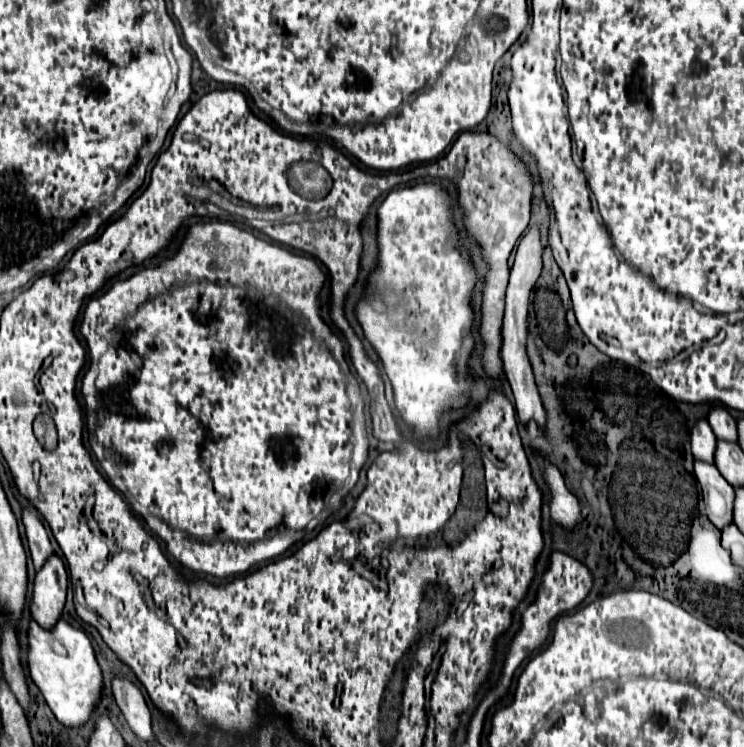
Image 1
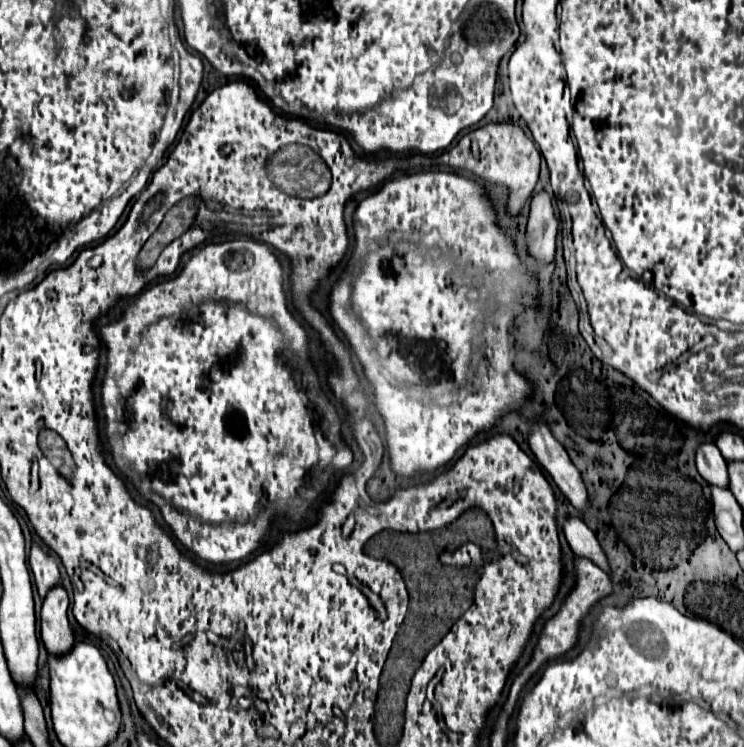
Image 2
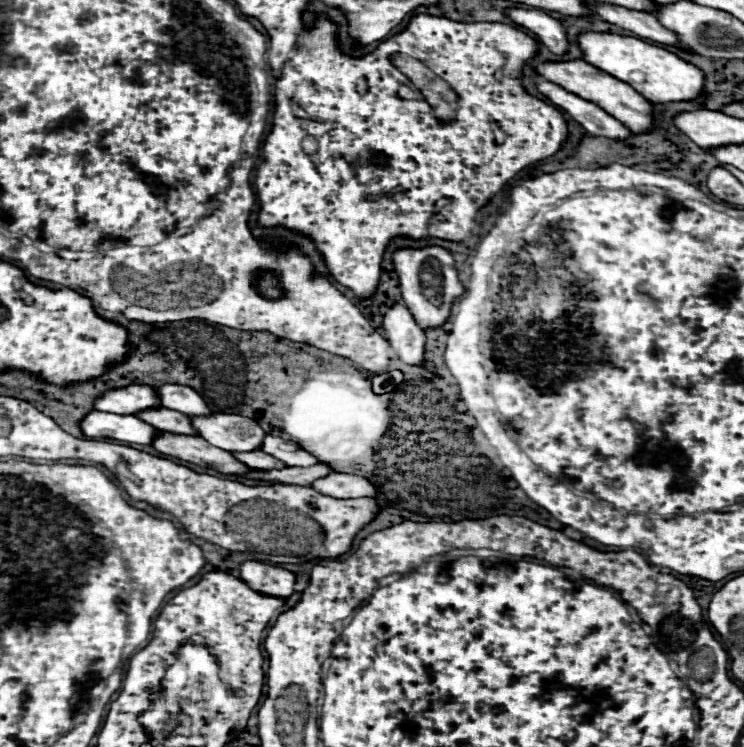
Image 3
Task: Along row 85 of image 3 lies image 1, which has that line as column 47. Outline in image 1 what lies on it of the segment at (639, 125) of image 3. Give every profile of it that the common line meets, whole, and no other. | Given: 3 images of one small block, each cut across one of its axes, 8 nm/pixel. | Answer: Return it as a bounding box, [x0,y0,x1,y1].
[30,554,68,628]

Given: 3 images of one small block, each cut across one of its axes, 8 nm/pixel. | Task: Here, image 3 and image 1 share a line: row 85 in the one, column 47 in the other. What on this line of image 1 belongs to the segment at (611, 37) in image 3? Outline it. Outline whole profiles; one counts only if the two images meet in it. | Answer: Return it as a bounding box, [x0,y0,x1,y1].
[26,618,102,728]

